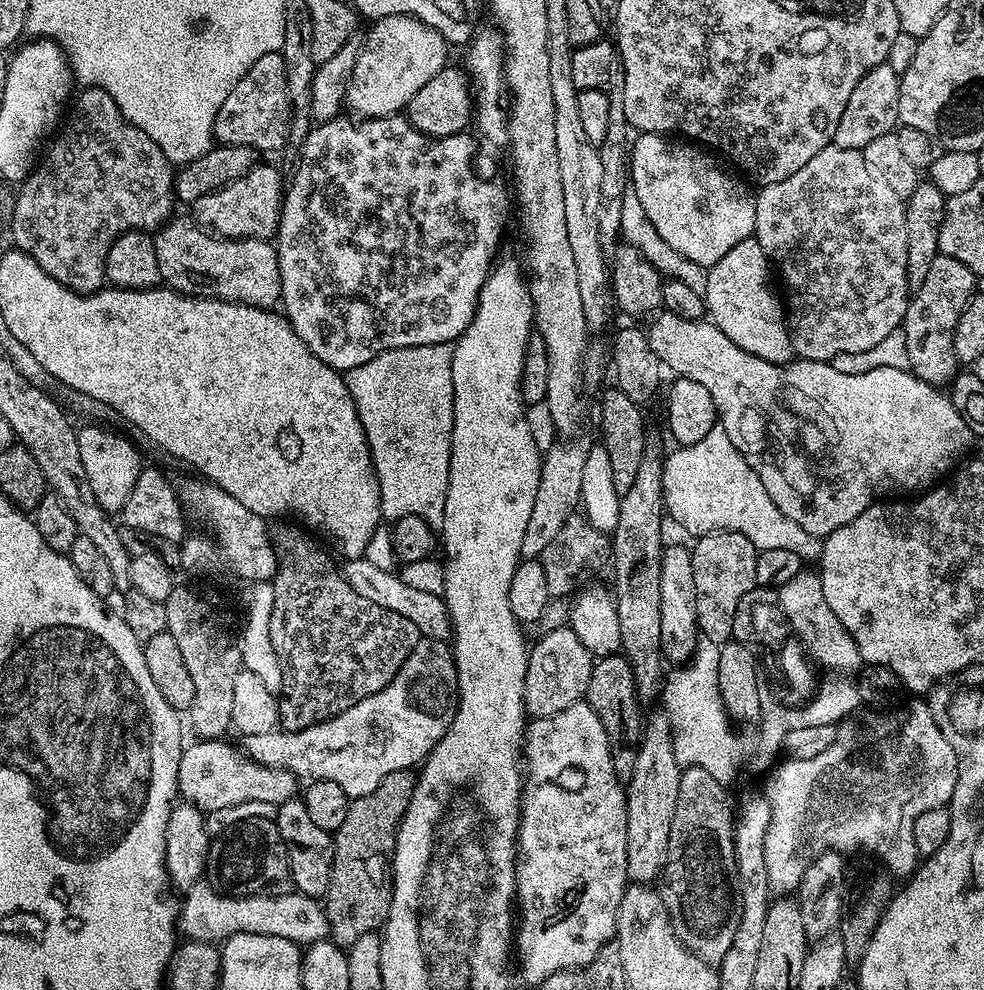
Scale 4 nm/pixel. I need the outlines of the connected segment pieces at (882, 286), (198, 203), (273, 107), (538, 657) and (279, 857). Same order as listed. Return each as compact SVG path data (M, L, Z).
M835 146L826 147L818 154L814 154L814 158L810 158L810 162L806 162L806 166L802 166L802 170L790 174L790 178L782 178L782 182L763 185L759 191L756 196L754 238L768 255L768 259L774 265L778 276L778 271L780 271L780 276L784 279L784 288L788 291L788 300L786 296L788 333L790 334L792 351L799 359L832 362L837 358L850 358L862 350L870 350L870 346L876 346L878 342L882 342L882 338L886 338L887 335L897 331L903 325L910 299L904 200L898 194L894 194L894 190L889 190L883 182L878 182L878 178L874 178L874 174L870 174L864 161L863 151L842 150Z
M258 162L242 178L234 178L226 186L210 194L202 194L190 205L191 219L201 228L229 240L267 240L275 237L280 225L280 203L286 182L272 164Z
M280 52L262 54L240 80L240 88L236 92L226 94L220 108L228 108L228 124L234 130L230 136L230 144L234 146L250 146L257 153L276 152L288 143L288 122L292 119L292 104L288 101L286 90L286 74L284 73L284 57Z
M571 626L552 628L540 641L531 645L526 666L526 682L524 683L524 710L529 717L541 720L558 714L558 710L566 710L566 706L581 703L587 697L590 686L590 674L594 657L582 646L578 634L574 634Z
M272 816L246 818L211 841L206 876L230 896L281 896L293 891L290 862Z

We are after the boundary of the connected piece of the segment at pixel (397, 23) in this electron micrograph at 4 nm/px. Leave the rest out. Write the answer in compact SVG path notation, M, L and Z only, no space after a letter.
M394 15L387 16L375 21L371 25L368 37L362 40L362 47L358 58L354 62L354 70L348 79L348 94L346 97L347 111L360 118L371 118L374 116L395 116L403 113L408 107L410 98L434 78L449 63L448 52L450 45L446 43L442 34L430 26L426 26L421 20L412 16Z

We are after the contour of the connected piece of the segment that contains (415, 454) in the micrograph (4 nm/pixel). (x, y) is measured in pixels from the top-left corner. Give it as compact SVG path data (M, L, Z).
M427 344L413 348L396 348L393 352L380 352L370 362L352 368L346 373L350 398L356 407L358 418L364 427L368 449L372 455L372 470L378 478L380 487L380 510L383 519L394 522L403 516L417 516L433 529L440 530L444 527L444 511L446 510L446 494L450 482L450 450L452 449L452 427L454 426L454 370L452 369L452 344Z

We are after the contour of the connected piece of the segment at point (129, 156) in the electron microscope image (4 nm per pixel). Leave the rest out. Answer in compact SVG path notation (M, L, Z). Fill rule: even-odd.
M85 87L83 91L71 101L55 133L56 141L54 136L47 145L48 153L46 148L42 159L19 185L20 193L12 204L12 240L50 278L71 292L87 294L105 287L106 254L110 254L110 246L114 246L116 239L124 232L155 233L172 219L172 204L177 199L174 165L166 158L162 146L150 134L131 124L106 90Z

